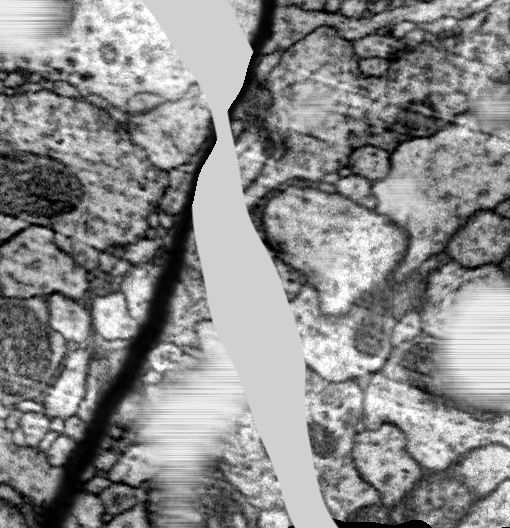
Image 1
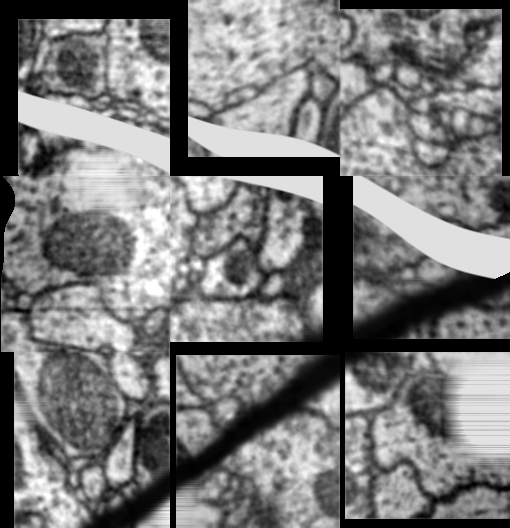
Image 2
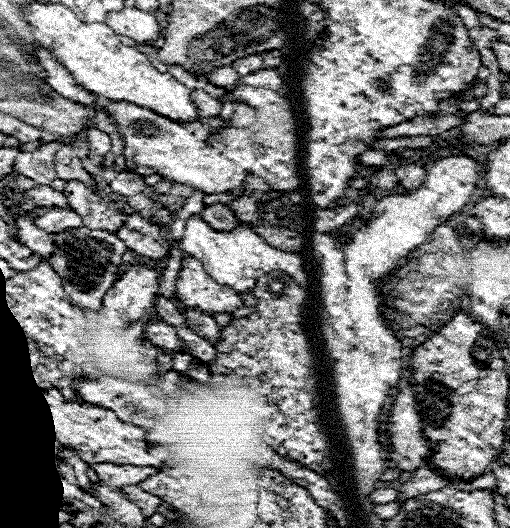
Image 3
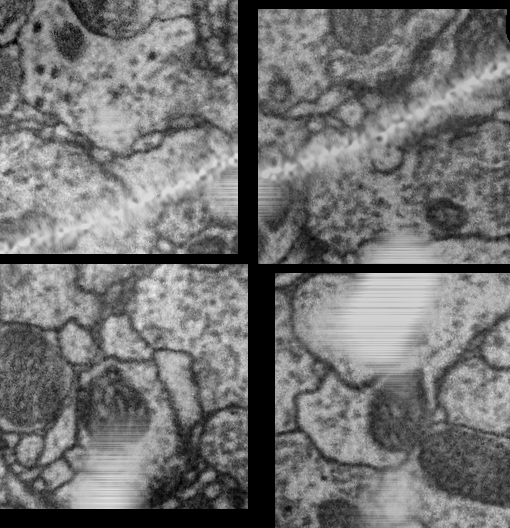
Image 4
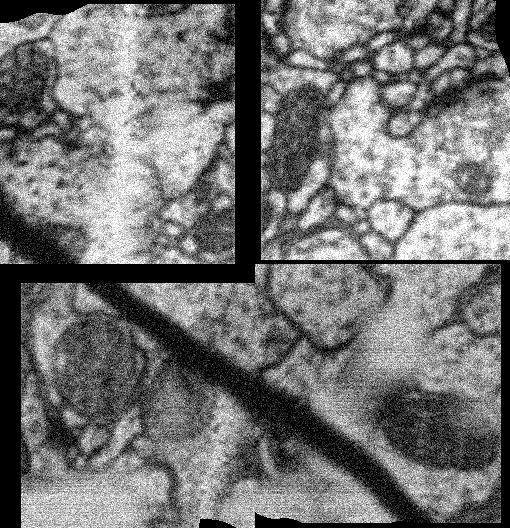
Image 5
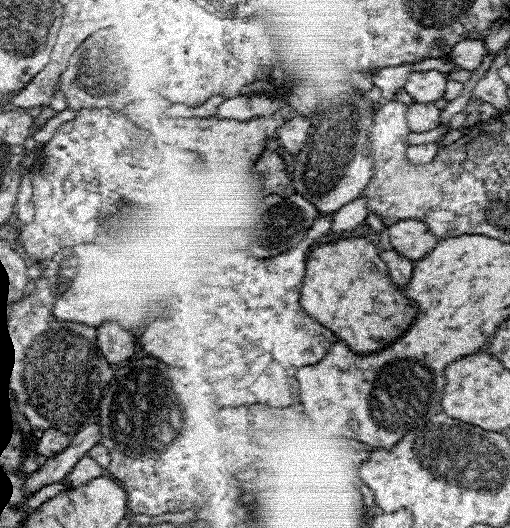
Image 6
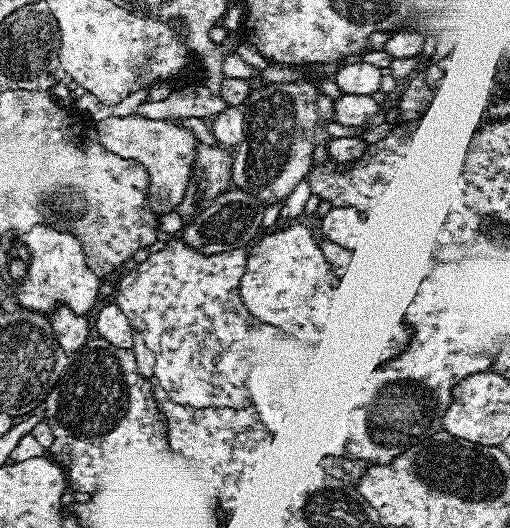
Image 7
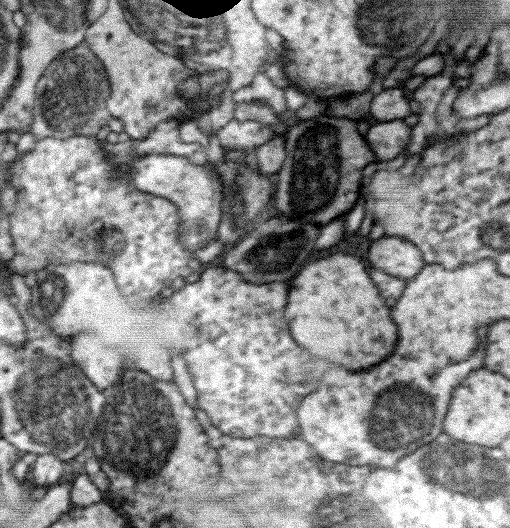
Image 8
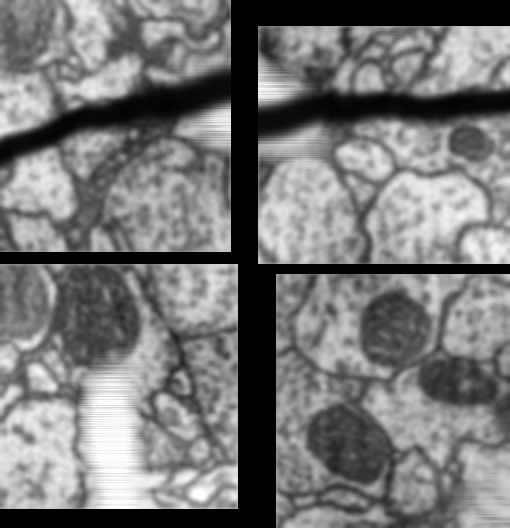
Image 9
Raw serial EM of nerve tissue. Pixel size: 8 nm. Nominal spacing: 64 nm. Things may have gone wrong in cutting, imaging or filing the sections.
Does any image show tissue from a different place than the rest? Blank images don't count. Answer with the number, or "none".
3

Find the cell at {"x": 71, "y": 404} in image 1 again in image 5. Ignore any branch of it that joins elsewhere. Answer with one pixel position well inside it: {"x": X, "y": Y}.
{"x": 123, "y": 433}

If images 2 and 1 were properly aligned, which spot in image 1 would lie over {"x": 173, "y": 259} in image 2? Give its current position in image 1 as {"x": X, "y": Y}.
{"x": 141, "y": 206}

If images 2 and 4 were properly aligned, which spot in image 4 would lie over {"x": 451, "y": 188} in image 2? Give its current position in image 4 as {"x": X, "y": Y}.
{"x": 382, "y": 209}

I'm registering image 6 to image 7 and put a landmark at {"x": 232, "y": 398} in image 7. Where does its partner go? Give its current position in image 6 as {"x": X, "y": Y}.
{"x": 277, "y": 395}

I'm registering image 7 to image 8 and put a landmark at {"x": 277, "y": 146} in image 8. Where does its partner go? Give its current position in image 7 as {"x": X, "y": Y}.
{"x": 235, "y": 111}

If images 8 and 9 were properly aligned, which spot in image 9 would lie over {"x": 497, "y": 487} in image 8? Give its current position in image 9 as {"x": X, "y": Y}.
{"x": 496, "y": 400}

